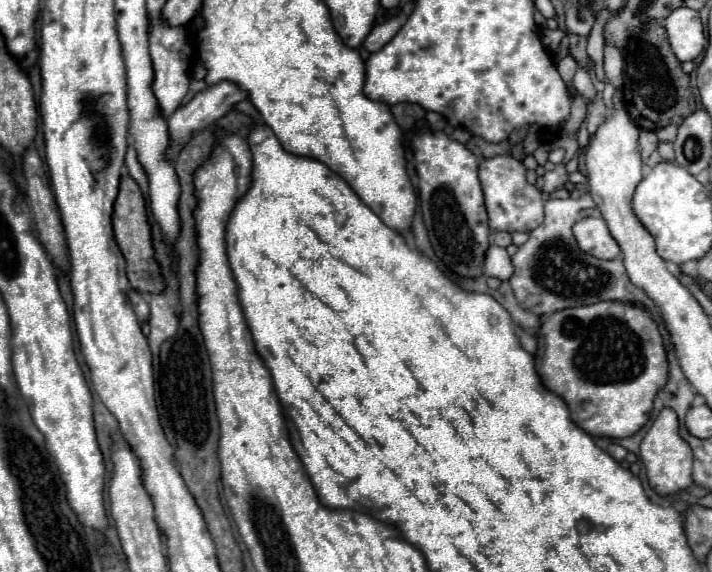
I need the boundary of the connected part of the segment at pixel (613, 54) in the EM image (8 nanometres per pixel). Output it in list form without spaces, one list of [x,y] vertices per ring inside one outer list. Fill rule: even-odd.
[[[611,44],[605,46],[605,76],[619,90],[623,82],[623,52]]]

